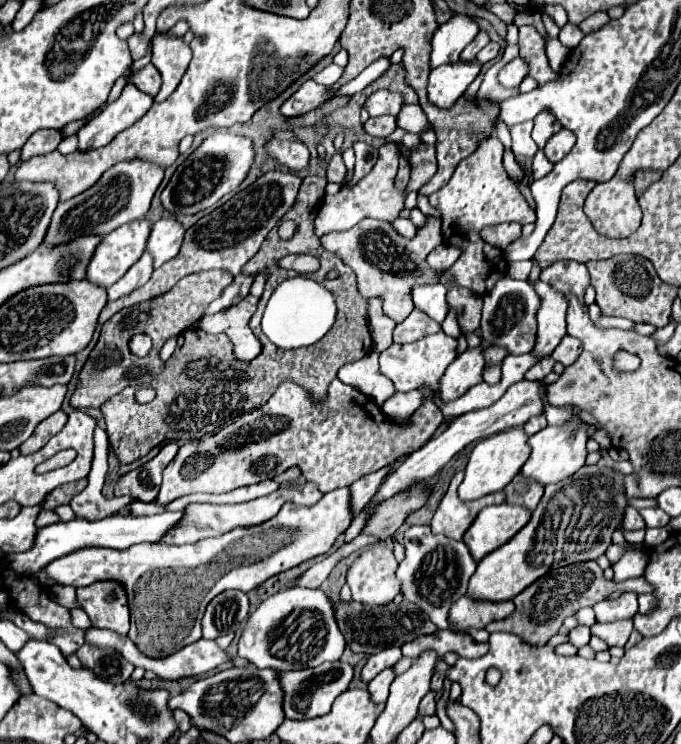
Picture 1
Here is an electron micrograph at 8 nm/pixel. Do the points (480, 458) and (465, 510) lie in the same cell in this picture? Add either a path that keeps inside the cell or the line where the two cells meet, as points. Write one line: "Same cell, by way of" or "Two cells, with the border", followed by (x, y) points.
Two cells, with the border (463, 472), (464, 479), (460, 482), (458, 488), (459, 499), (476, 501), (481, 497), (485, 497), (485, 495), (498, 493), (503, 490)

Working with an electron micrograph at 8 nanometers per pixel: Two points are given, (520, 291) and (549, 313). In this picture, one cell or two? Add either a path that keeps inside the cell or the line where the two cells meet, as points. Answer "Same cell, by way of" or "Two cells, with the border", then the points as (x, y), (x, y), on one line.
Two cells, with the border (529, 282), (529, 285), (541, 296), (541, 308), (536, 316), (538, 321), (536, 343), (530, 353)

